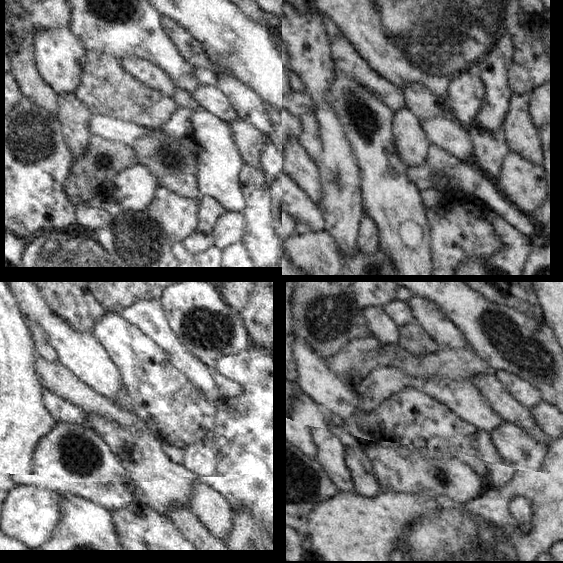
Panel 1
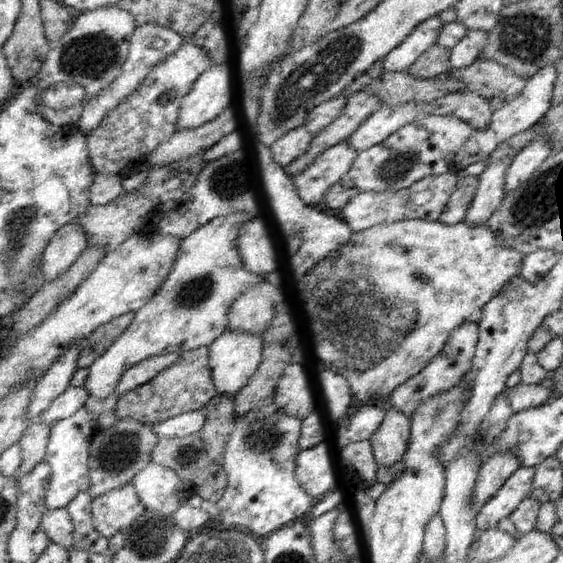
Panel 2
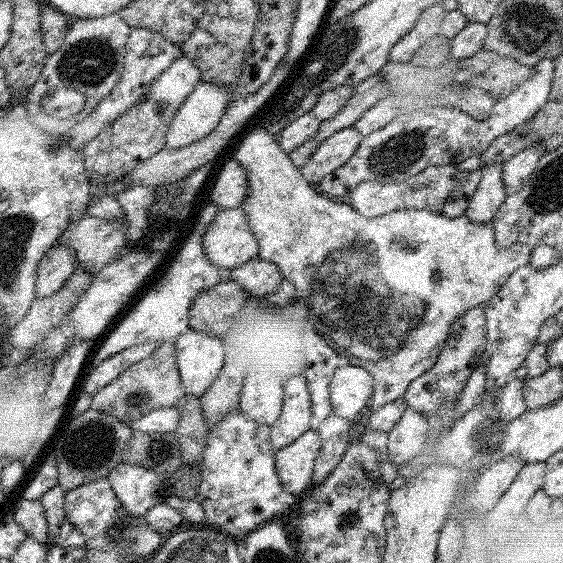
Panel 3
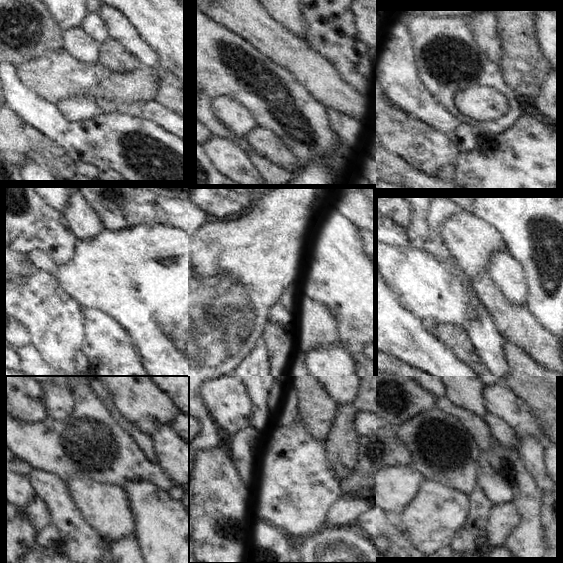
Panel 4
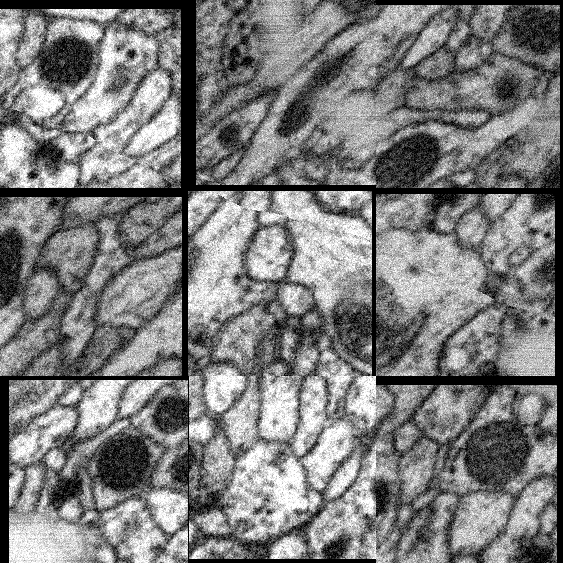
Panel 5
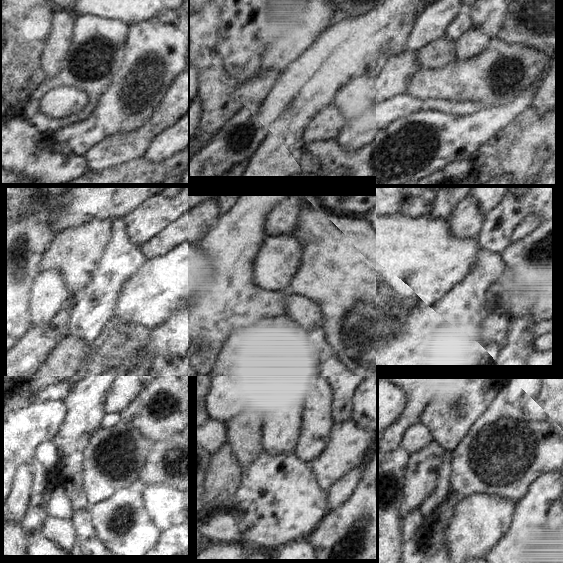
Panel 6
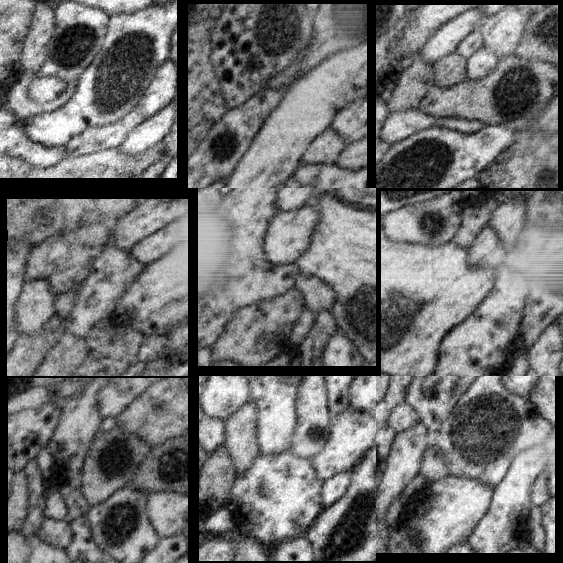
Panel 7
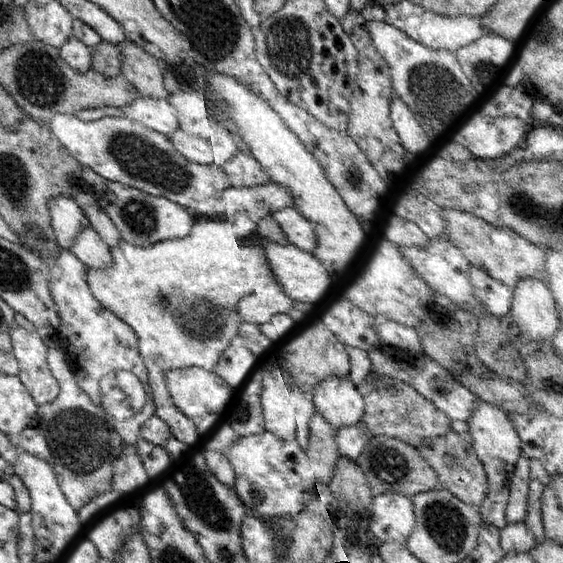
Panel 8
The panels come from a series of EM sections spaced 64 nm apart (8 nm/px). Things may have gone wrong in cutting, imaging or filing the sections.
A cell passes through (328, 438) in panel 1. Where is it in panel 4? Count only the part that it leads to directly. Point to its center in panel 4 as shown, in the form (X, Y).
(85, 224)

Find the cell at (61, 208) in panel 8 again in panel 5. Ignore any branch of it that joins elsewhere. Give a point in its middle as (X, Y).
(491, 205)

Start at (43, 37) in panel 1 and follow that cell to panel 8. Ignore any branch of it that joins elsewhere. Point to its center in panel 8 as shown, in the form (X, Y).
(339, 402)

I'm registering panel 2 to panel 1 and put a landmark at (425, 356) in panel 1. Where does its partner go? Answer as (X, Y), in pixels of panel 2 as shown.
(419, 79)

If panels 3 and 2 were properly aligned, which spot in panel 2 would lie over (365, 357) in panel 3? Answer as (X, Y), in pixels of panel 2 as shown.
(345, 365)

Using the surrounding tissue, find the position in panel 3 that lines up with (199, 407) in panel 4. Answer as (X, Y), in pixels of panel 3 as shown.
(379, 399)

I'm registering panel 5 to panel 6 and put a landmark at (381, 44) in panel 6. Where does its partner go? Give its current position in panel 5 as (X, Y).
(383, 57)

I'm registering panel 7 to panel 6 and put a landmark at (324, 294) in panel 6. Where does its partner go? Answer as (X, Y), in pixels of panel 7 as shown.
(327, 269)

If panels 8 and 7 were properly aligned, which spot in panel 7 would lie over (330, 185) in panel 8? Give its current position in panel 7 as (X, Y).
(248, 157)

